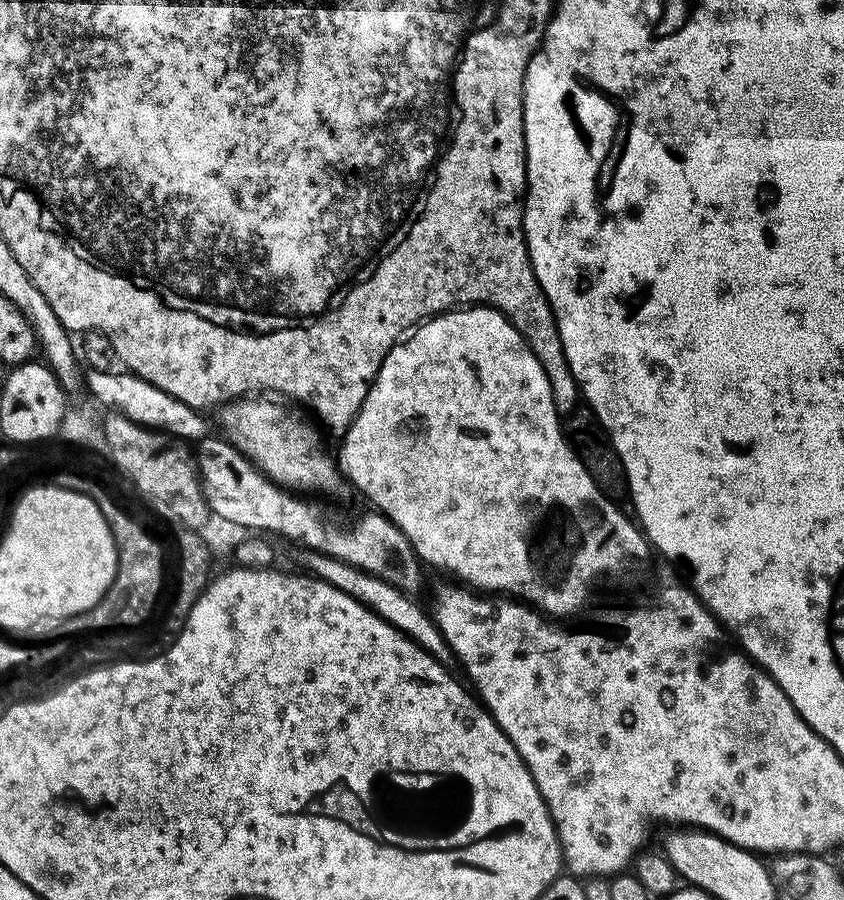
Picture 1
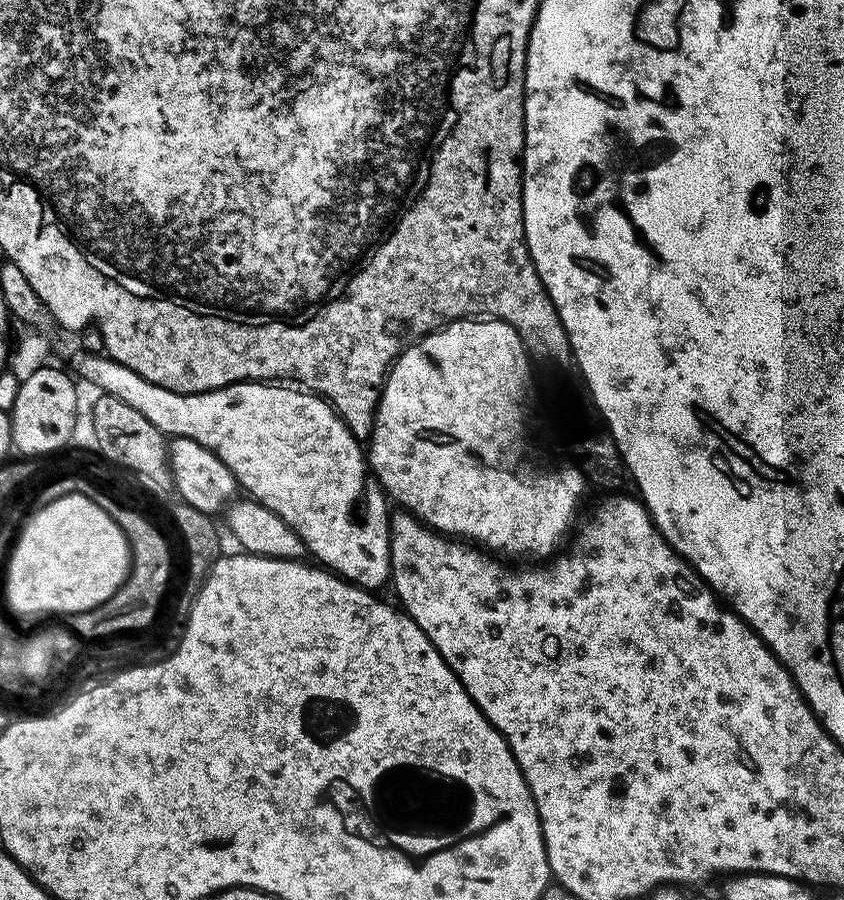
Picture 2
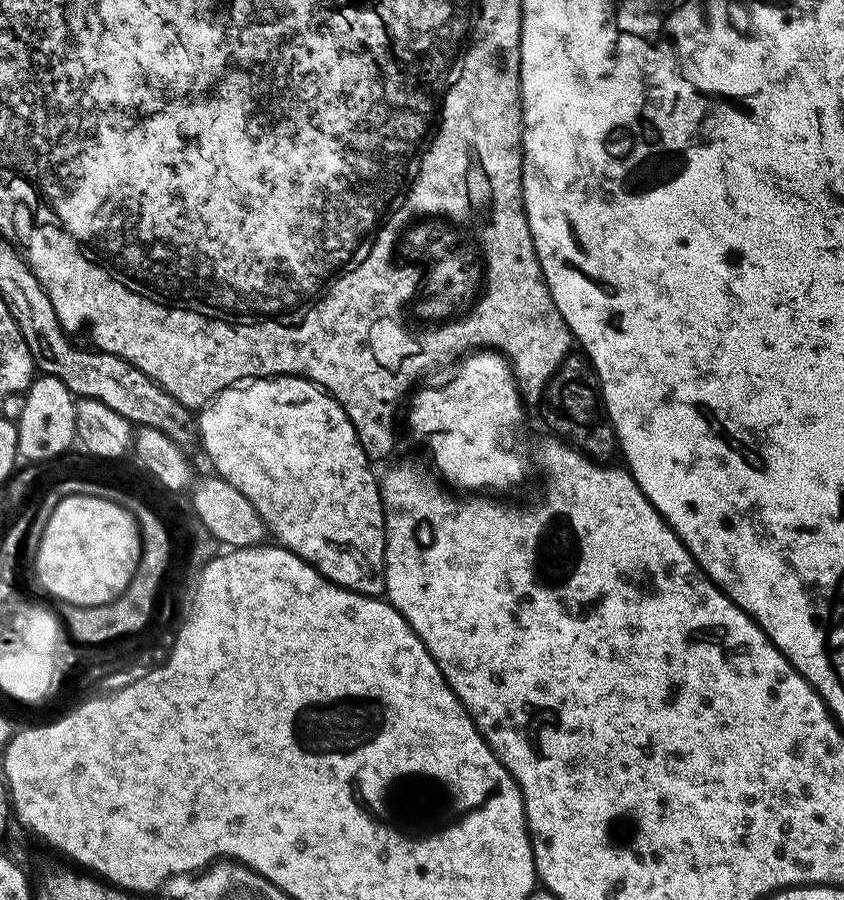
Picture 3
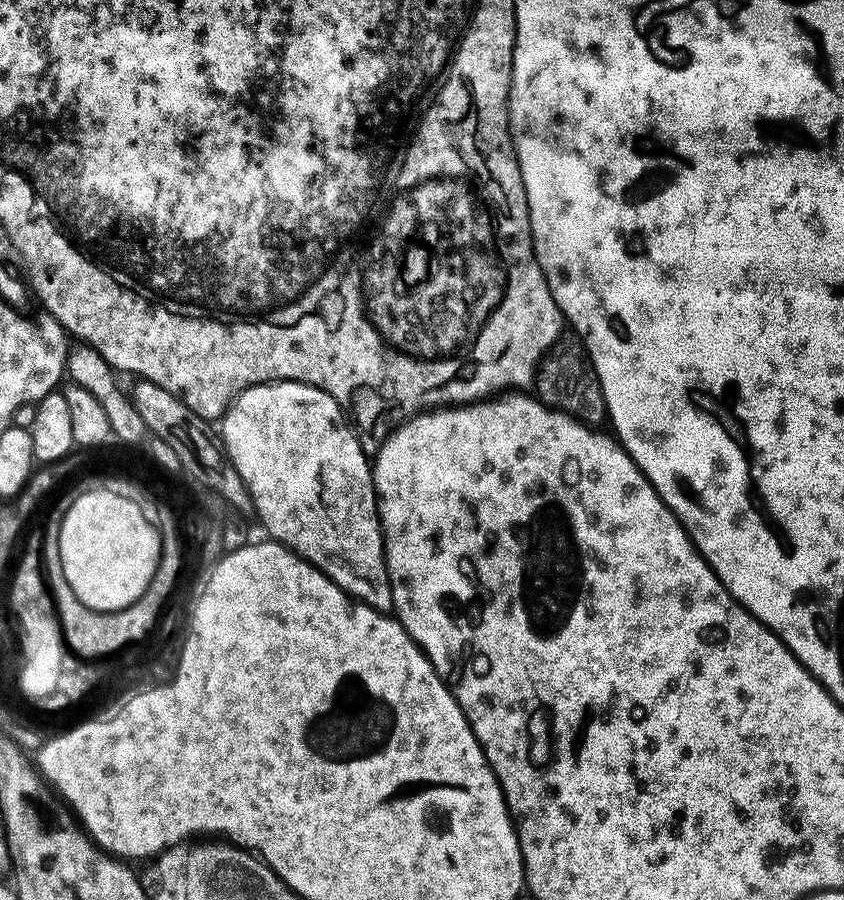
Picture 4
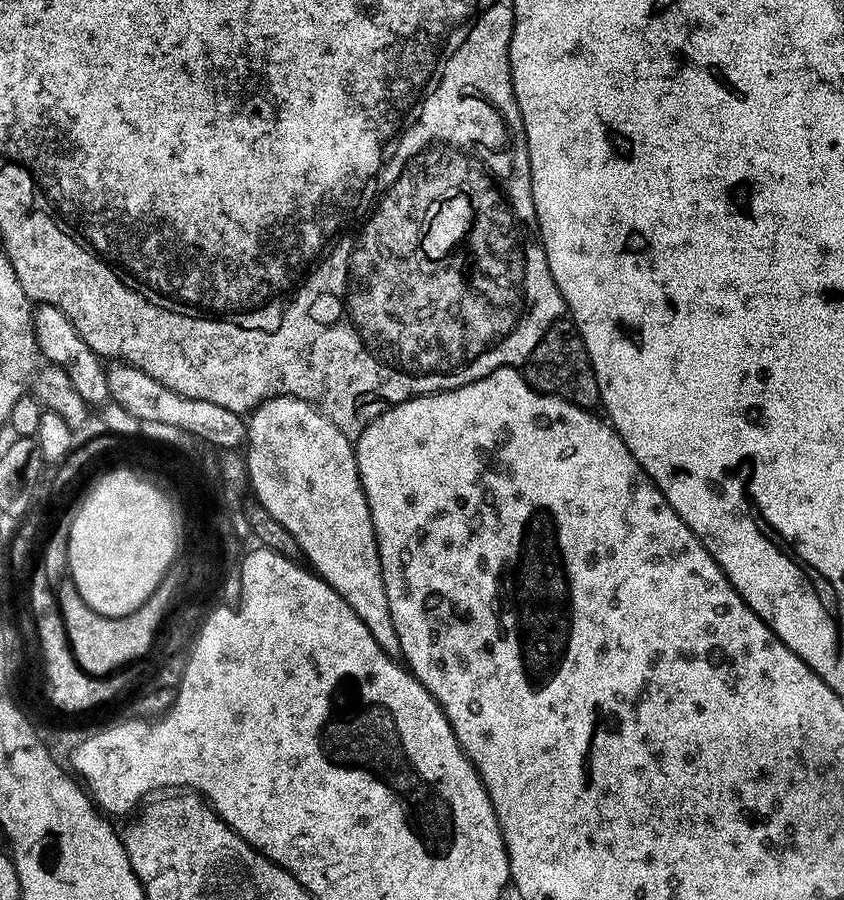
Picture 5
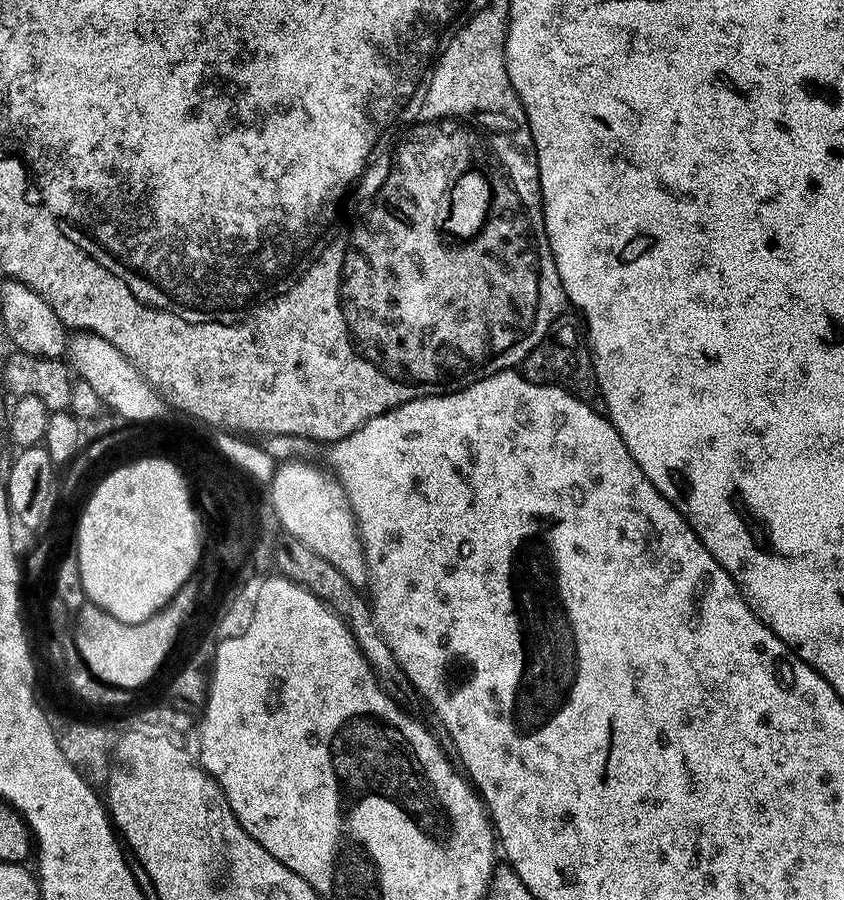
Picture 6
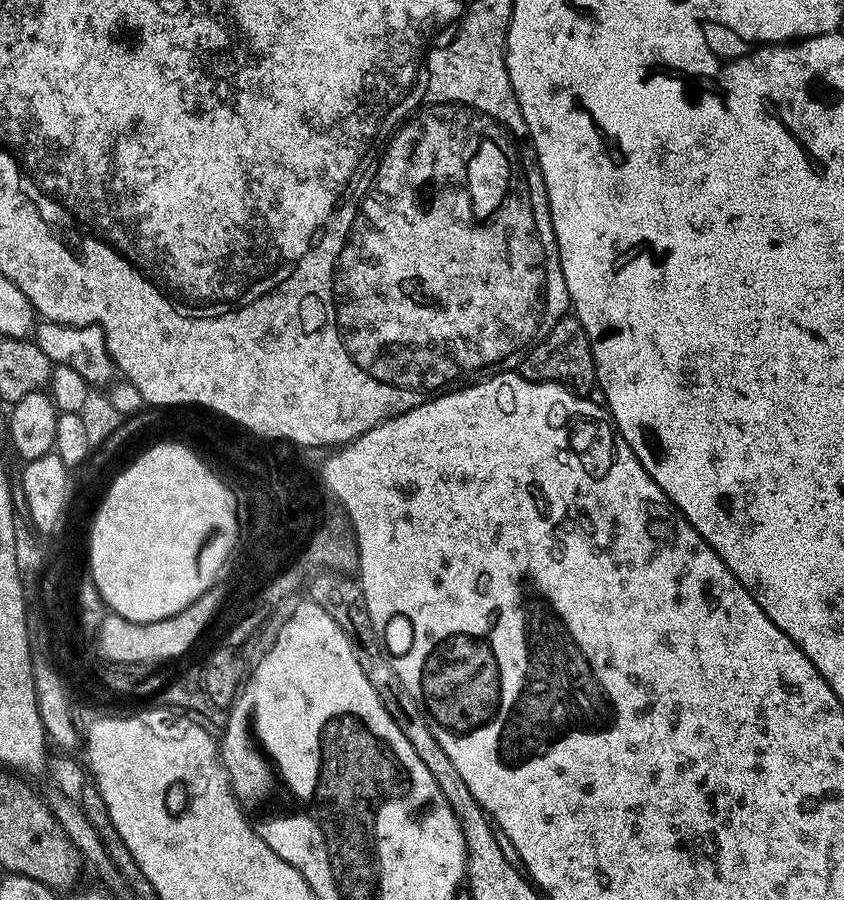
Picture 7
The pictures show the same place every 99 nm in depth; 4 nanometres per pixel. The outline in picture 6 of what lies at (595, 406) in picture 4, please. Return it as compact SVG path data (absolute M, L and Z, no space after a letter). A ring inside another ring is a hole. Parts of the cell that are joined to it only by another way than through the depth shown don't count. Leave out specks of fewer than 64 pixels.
M562 314L550 326L550 330L530 350L530 354L524 359L522 374L530 382L535 384L549 384L555 388L566 390L571 396L576 396L582 401L588 402L598 392L596 383L596 367L592 350L588 347L585 329L581 321L575 315ZM576 319L576 320L575 320Z

